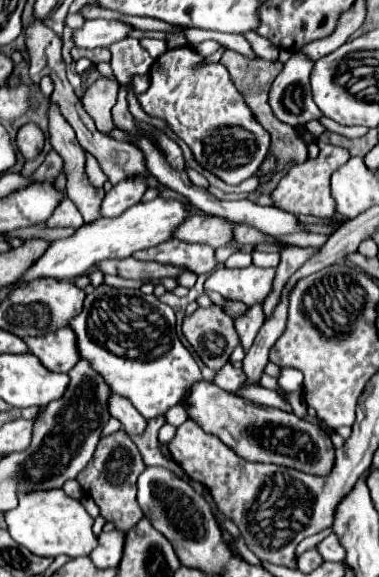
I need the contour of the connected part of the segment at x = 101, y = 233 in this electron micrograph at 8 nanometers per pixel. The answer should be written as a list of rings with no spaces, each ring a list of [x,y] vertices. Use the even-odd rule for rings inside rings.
[[[156,197],[146,203],[138,203],[126,209],[122,215],[112,219],[98,219],[90,225],[82,225],[72,237],[56,239],[50,243],[46,253],[26,271],[20,281],[34,281],[38,277],[54,277],[54,279],[76,279],[88,273],[102,259],[124,259],[134,251],[156,247],[174,237],[178,225],[182,225],[194,213],[186,209],[186,205],[178,199]]]

